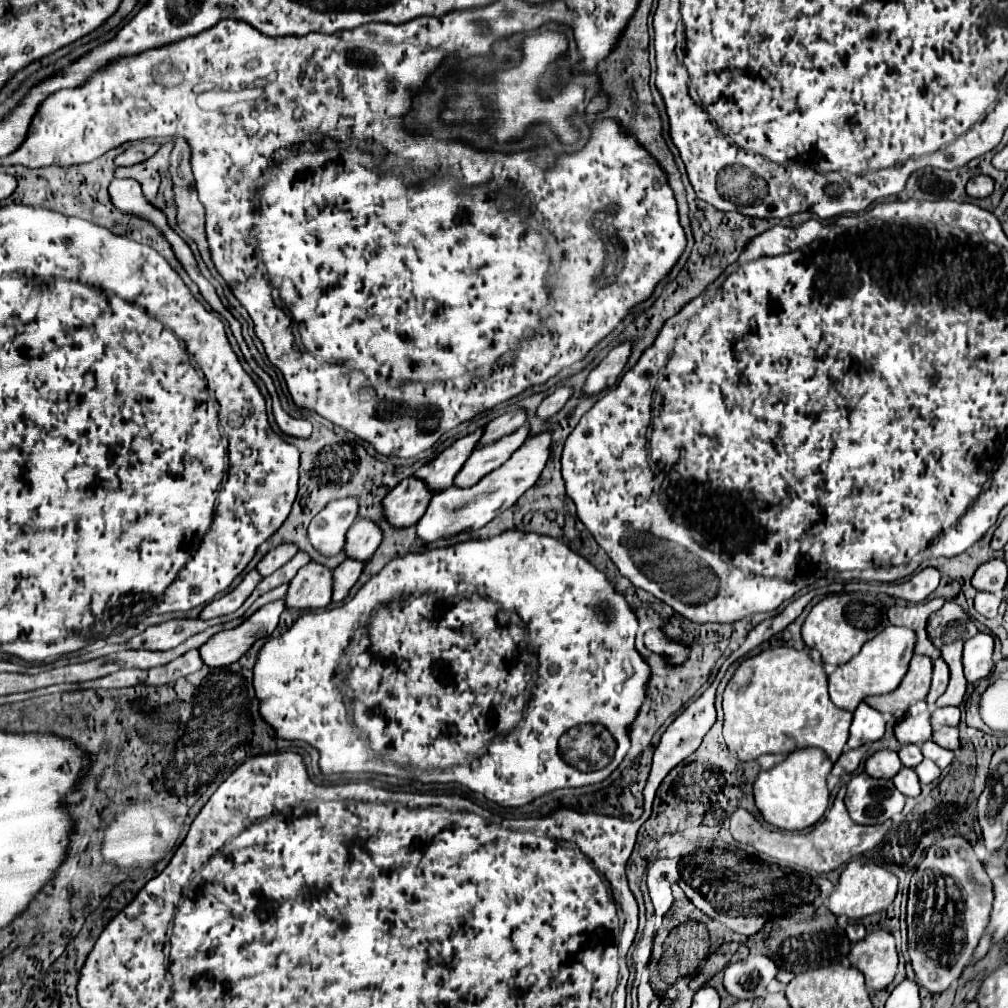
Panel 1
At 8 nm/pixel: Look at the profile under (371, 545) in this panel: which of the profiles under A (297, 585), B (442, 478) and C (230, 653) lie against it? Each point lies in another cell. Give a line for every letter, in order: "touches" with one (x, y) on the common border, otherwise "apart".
A: apart
B: apart
C: apart

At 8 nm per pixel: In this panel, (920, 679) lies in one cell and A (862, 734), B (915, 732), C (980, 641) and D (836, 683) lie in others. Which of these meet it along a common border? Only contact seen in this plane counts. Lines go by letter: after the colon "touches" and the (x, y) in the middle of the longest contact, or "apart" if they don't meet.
A: touches (871, 707)
B: touches (916, 702)
C: apart
D: touches (898, 684)

